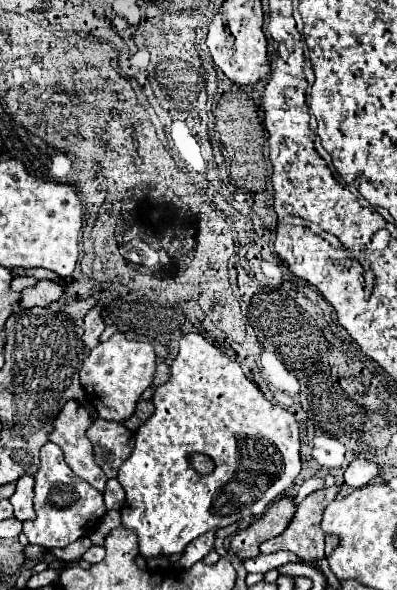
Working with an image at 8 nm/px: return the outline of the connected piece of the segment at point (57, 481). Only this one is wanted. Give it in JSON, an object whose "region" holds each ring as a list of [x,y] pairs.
{"region":[[[45,443],[41,449],[41,467],[35,475],[33,489],[35,489],[37,519],[23,523],[23,533],[27,535],[31,545],[39,545],[45,549],[67,547],[69,543],[89,535],[97,527],[99,519],[107,513],[103,503],[103,493],[99,493],[87,481],[79,479],[67,467],[63,451],[53,443]]]}

